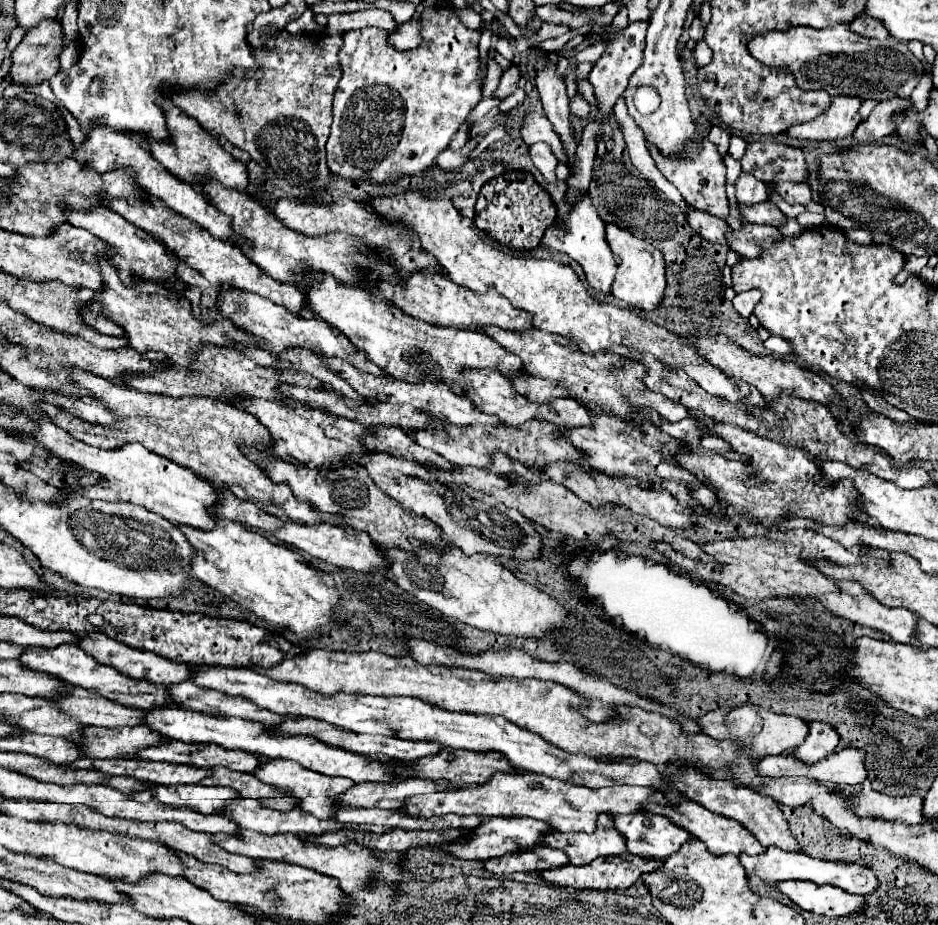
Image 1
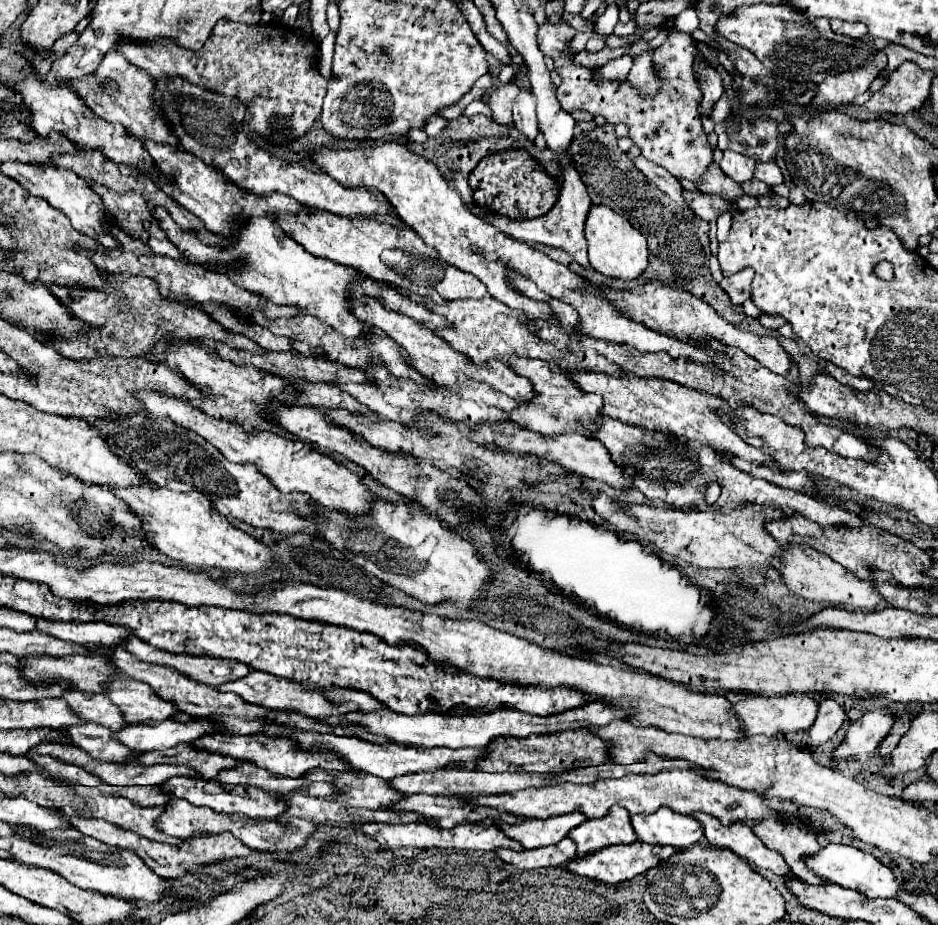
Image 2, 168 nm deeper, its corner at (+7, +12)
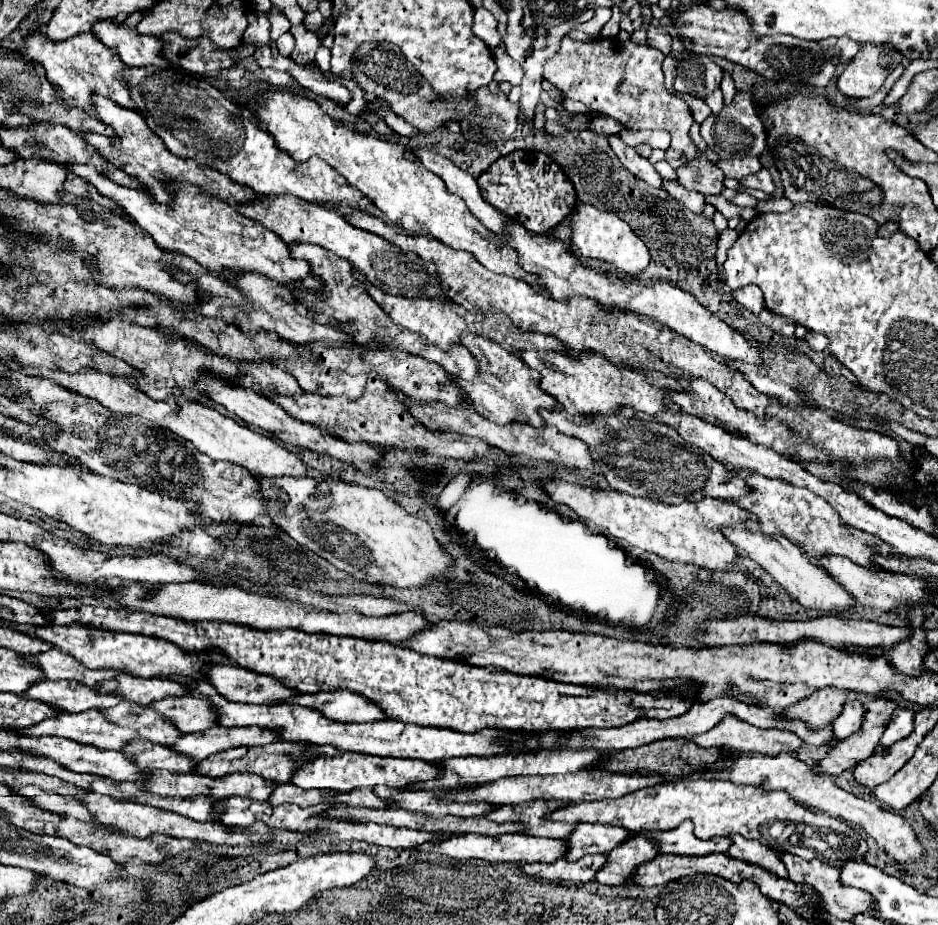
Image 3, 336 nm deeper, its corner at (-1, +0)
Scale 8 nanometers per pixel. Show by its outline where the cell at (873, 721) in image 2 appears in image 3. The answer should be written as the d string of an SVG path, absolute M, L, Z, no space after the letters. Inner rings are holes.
M897 708L879 740L879 746L881 748L889 748L893 746L895 742L907 738L911 732L913 732L913 712L907 710L907 708Z

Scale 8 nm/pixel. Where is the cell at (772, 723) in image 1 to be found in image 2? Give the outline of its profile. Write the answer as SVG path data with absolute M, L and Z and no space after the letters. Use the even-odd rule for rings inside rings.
M787 694L787 696L753 696L738 701L733 705L735 714L743 724L743 731L747 736L764 734L765 736L777 736L779 732L795 732L795 730L807 730L813 726L819 702L815 698L809 698L805 694Z

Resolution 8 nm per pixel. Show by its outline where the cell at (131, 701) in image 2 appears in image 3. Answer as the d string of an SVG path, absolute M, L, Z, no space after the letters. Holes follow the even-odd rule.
M167 696L155 700L149 706L155 708L163 718L167 718L179 732L203 732L215 724L215 708L207 698L199 696Z

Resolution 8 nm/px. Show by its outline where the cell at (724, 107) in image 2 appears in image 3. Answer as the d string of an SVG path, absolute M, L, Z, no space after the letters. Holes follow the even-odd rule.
M725 72L725 78L723 78L721 92L723 92L723 102L725 102L725 106L729 106L729 104L733 102L733 98L735 98L737 90L735 90L735 86L733 86L733 80L731 80L731 76L729 76L727 72Z

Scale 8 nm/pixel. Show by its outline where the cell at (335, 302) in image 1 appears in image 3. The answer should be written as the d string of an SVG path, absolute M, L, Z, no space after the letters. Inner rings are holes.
M77 164L77 166L67 166L67 170L85 178L99 190L99 194L115 200L121 208L125 208L125 212L145 232L151 234L151 238L161 250L185 254L197 260L205 270L209 270L219 278L223 278L225 272L233 274L253 272L253 274L263 274L265 278L287 286L289 290L291 286L295 286L295 282L303 282L305 288L309 288L311 292L325 290L323 286L325 282L321 282L311 272L311 264L307 260L293 258L291 250L277 234L267 230L257 220L245 218L233 206L227 206L225 202L215 202L215 198L207 198L207 194L199 194L197 186L185 186L185 182L183 186L175 186L175 206L163 206L153 198L149 198L147 192L139 192L111 182L109 178L99 174L95 166Z

